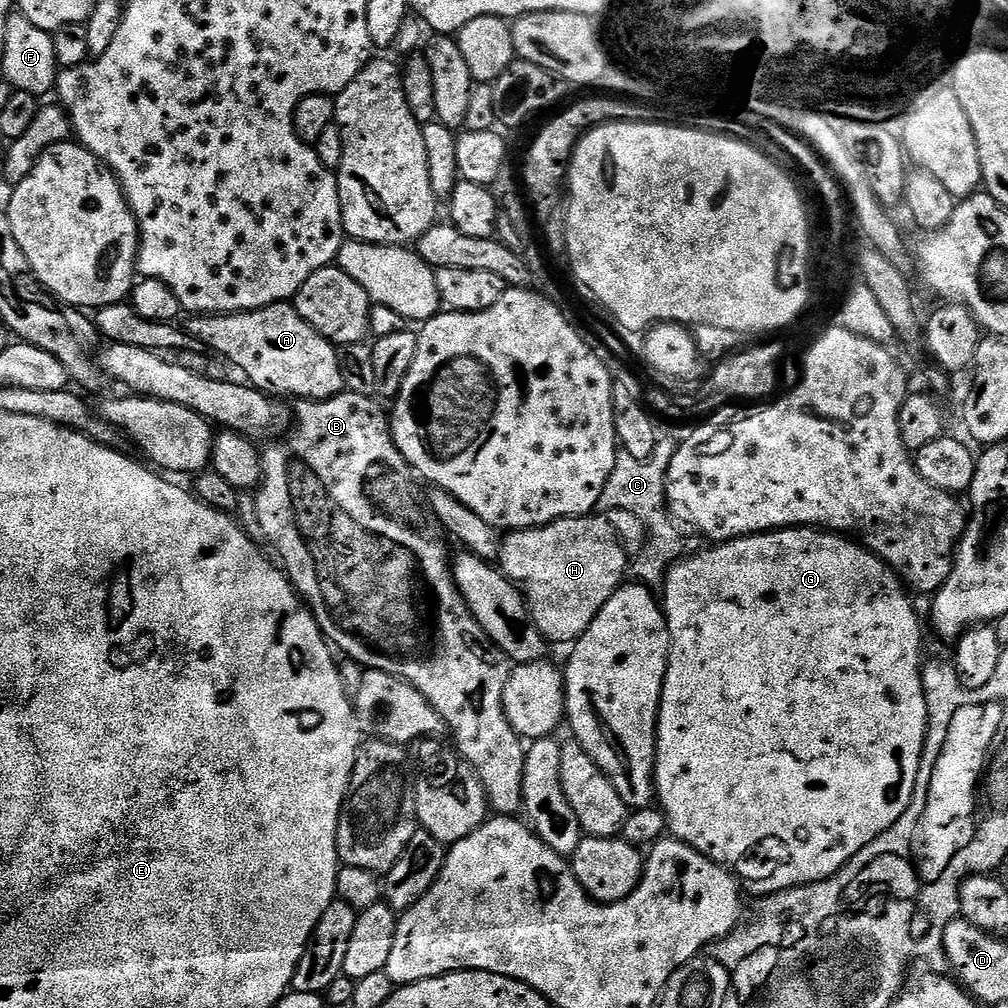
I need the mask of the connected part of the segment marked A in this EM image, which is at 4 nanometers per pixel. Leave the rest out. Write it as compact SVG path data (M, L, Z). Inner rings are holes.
M291 303L271 304L265 308L255 308L253 312L196 314L189 320L192 321L186 324L186 330L196 340L197 345L228 360L234 366L242 366L242 370L246 370L248 384L265 394L275 394L277 397L296 396L297 401L329 400L330 397L345 391L342 366L338 366L337 345L318 334L316 327L306 323Z

